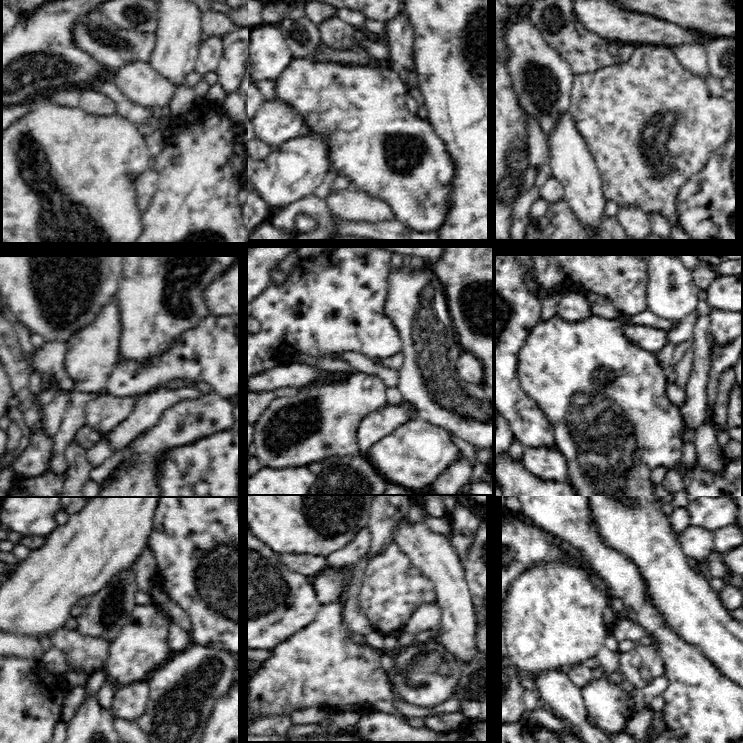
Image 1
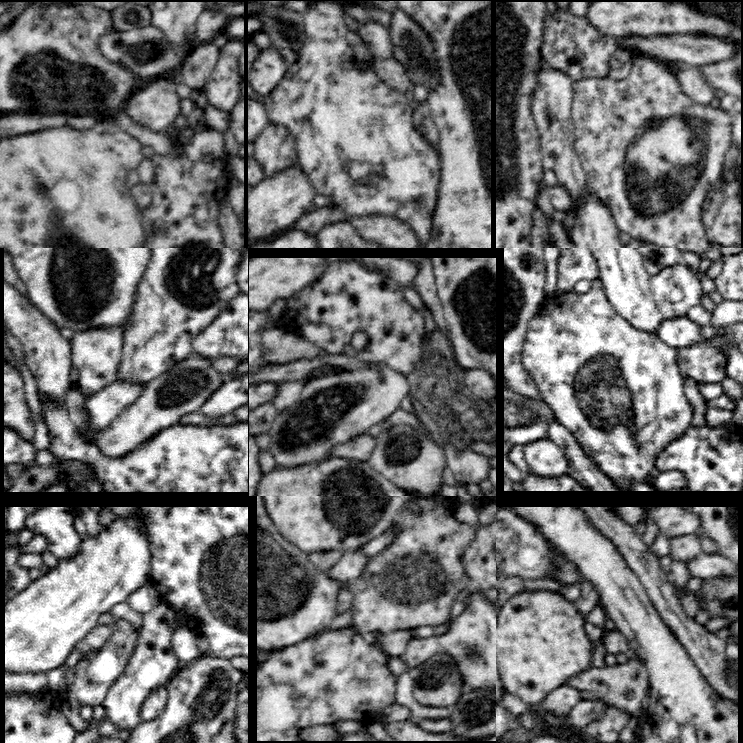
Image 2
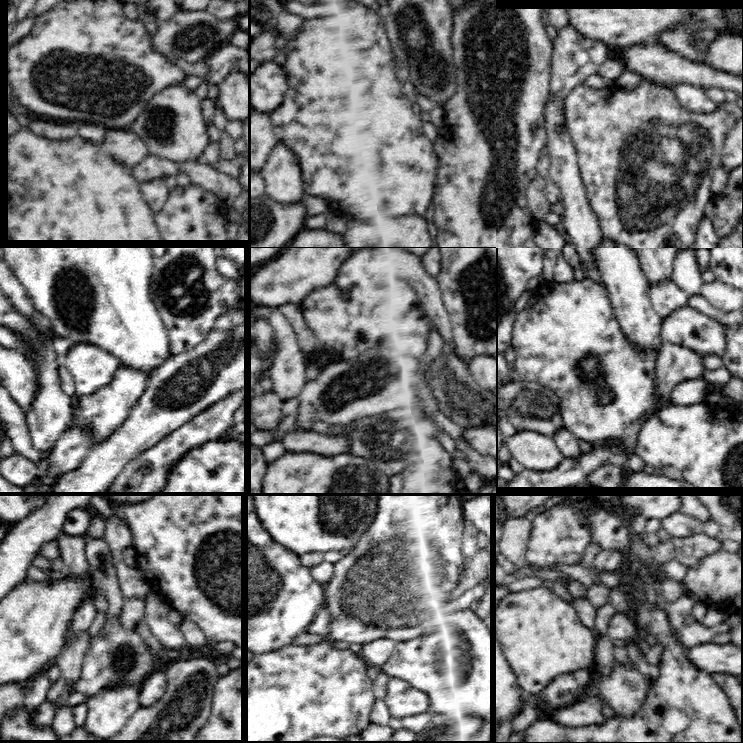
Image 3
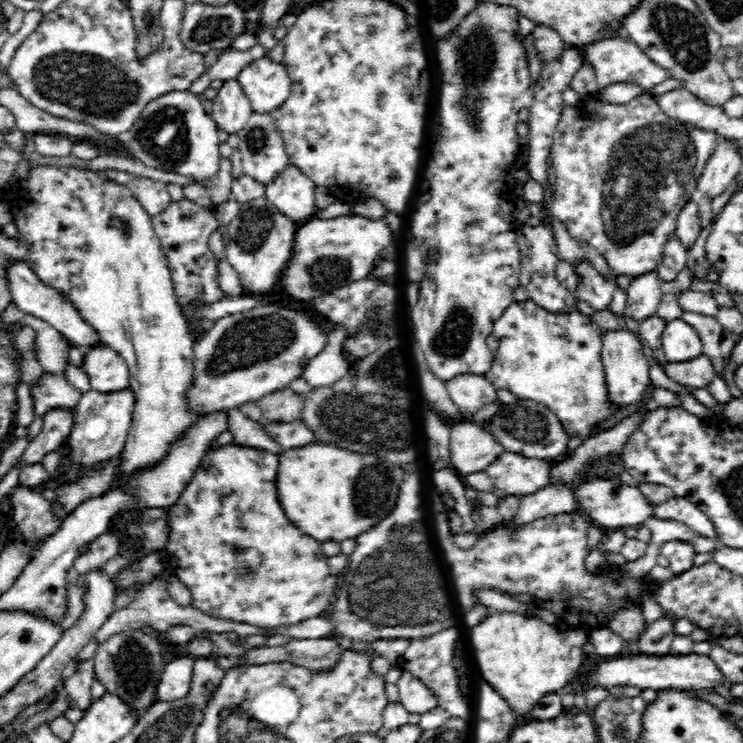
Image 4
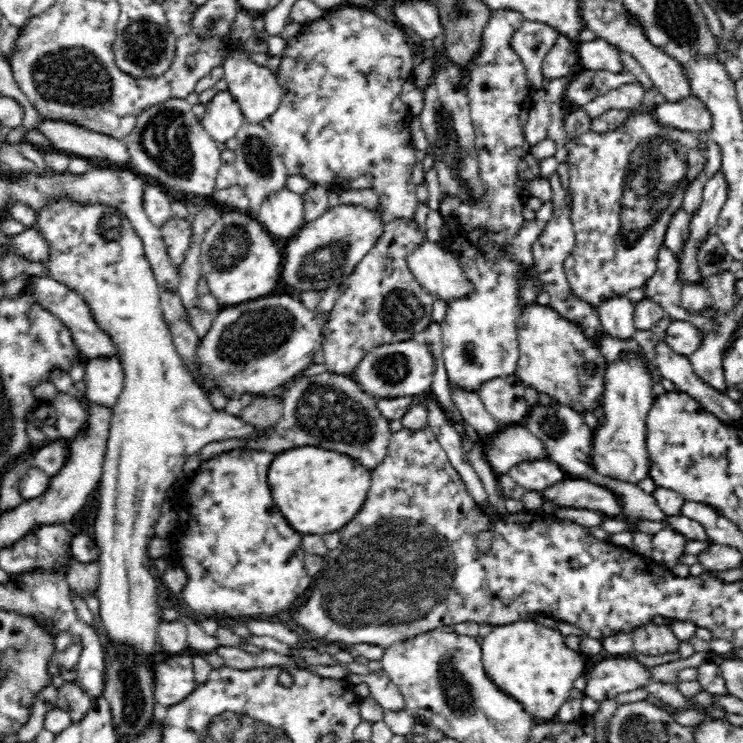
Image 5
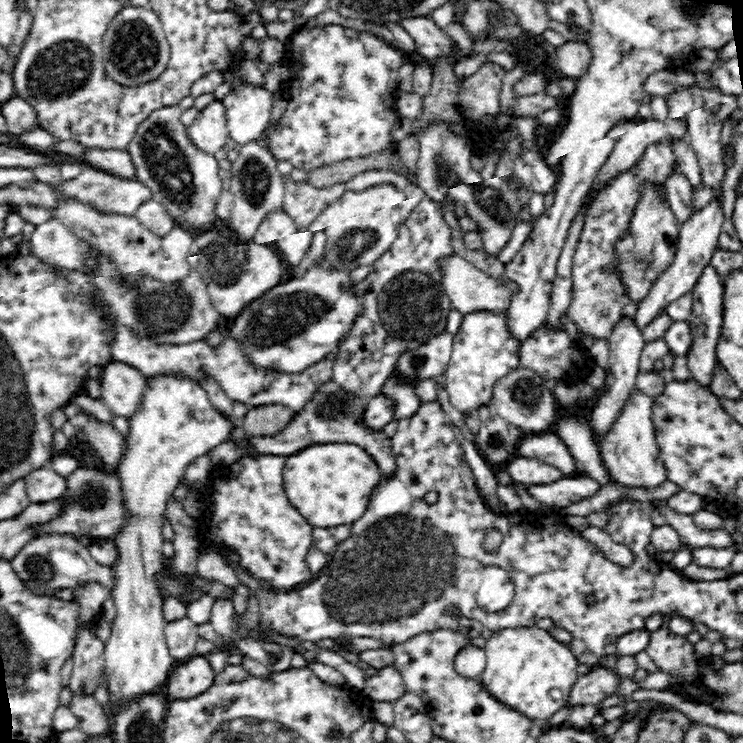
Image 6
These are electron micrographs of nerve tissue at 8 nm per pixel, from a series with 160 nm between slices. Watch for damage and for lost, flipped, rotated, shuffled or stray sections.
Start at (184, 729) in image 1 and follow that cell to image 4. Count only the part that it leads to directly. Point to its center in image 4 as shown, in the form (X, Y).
(163, 740)

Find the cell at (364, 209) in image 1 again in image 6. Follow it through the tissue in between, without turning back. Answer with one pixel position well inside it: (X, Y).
(470, 290)

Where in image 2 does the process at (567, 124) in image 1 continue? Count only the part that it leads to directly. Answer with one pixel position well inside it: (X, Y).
(627, 283)

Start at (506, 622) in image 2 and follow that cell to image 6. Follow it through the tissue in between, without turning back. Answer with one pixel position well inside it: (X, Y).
(526, 668)

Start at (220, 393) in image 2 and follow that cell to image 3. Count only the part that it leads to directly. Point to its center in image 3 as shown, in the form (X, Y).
(145, 476)

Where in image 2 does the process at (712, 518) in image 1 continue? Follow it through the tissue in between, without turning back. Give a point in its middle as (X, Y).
(674, 521)

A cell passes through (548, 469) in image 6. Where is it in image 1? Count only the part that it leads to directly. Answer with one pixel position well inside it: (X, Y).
(551, 464)

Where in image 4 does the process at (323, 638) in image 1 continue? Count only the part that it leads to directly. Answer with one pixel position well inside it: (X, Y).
(267, 731)

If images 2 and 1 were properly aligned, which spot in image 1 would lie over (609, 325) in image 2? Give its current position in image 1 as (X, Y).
(598, 338)

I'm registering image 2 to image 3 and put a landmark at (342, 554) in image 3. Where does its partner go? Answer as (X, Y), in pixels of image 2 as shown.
(356, 547)

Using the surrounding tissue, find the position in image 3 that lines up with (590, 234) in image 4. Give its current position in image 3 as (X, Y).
(601, 234)

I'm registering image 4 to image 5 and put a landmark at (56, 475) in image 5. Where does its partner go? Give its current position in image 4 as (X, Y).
(62, 475)

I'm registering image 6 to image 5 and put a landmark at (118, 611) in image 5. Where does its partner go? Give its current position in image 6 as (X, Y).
(127, 609)

